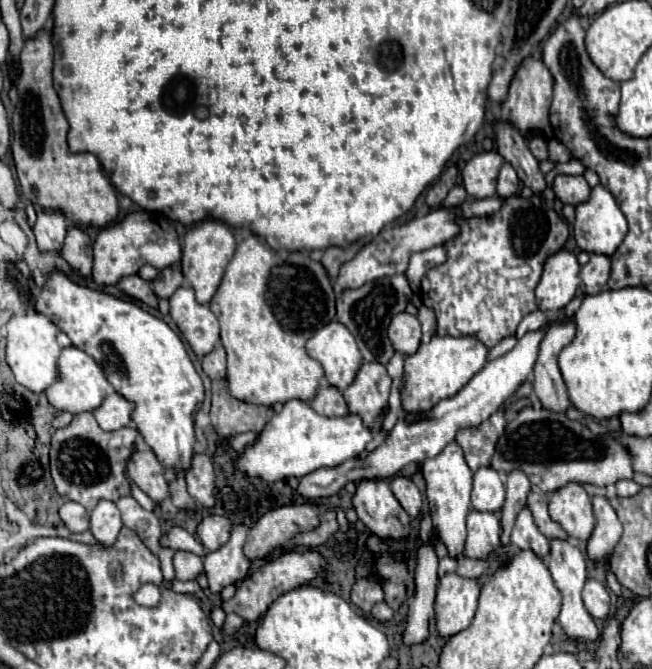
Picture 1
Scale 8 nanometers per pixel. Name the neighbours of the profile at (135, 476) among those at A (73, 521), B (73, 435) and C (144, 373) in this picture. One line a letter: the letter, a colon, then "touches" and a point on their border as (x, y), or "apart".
A: apart
B: touches (126, 467)
C: touches (158, 458)

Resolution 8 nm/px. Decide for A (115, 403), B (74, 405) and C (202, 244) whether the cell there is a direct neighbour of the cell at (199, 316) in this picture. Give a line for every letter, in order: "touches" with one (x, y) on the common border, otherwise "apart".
A: apart
B: apart
C: touches (194, 294)

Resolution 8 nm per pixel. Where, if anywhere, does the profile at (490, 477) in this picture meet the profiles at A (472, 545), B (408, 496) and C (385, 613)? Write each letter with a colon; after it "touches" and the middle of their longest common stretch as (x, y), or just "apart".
A: touches (485, 511)
B: apart
C: apart

